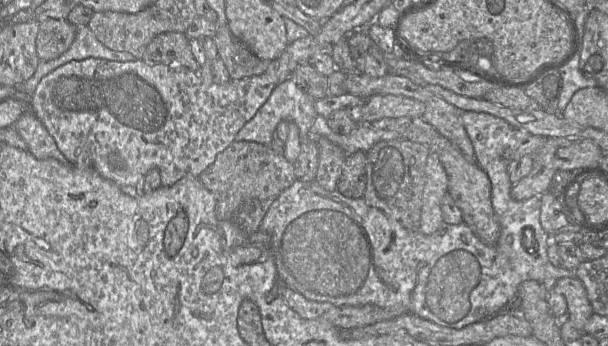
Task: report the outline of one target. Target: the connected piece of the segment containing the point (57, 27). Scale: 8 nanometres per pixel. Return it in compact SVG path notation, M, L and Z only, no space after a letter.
M55 18L38 23L36 51L40 60L55 59L70 48L75 39L76 26L65 19Z

